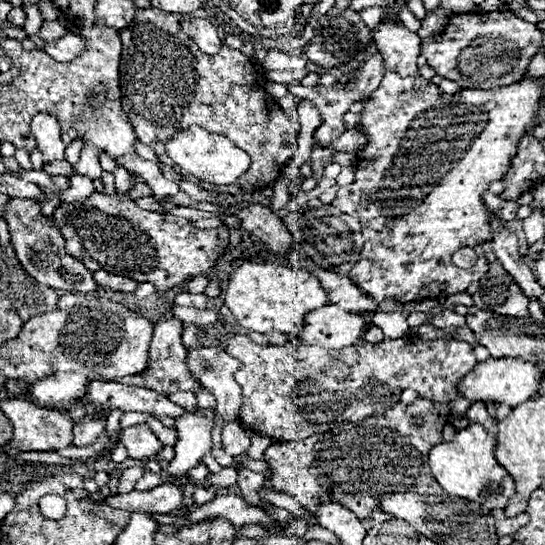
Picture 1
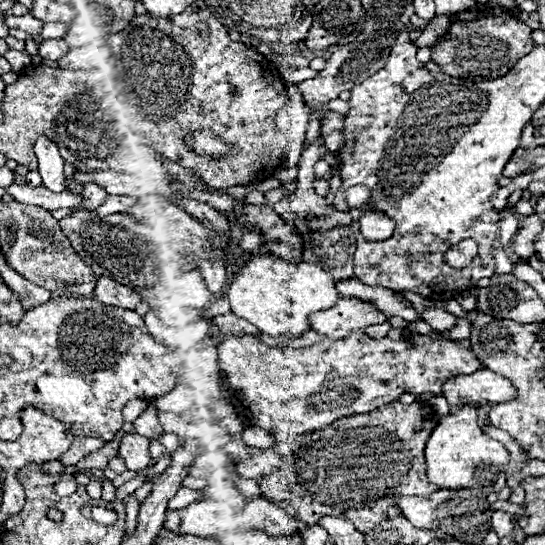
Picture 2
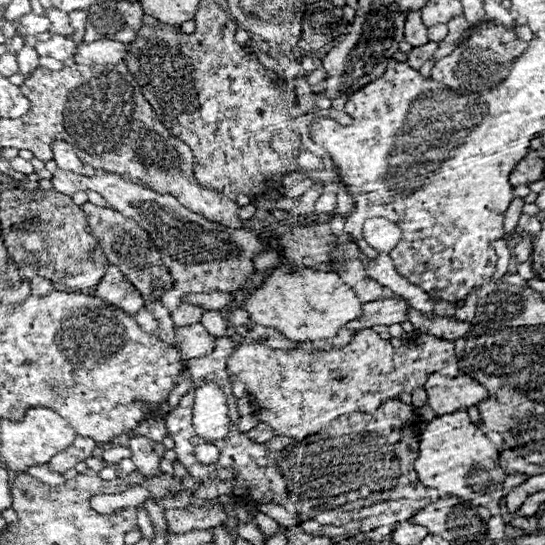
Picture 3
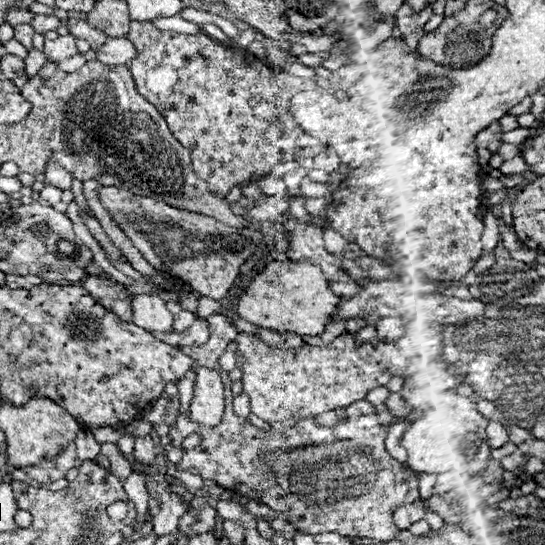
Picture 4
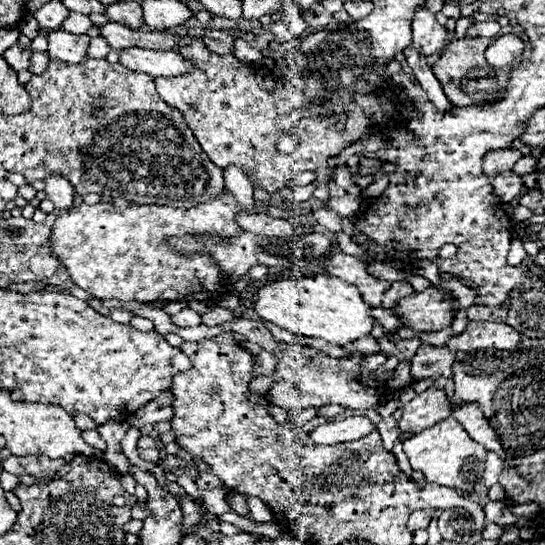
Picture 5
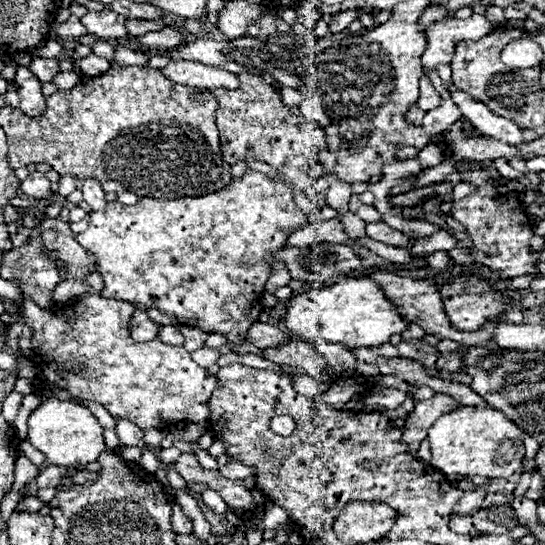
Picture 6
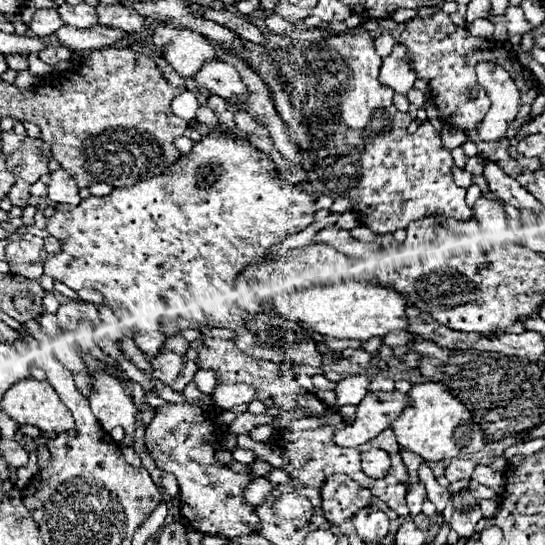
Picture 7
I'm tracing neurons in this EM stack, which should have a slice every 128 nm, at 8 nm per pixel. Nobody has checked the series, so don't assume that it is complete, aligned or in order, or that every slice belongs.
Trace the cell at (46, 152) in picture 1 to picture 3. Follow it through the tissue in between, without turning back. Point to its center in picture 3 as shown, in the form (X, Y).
(66, 159)

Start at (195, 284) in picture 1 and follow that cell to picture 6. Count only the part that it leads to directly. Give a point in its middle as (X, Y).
(205, 357)

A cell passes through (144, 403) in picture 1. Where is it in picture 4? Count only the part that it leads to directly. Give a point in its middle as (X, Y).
(340, 480)

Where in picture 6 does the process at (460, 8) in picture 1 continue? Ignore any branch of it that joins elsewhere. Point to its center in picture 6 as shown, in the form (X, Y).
(442, 38)

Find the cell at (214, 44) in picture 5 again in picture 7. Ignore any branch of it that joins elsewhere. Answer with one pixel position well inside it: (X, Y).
(357, 142)

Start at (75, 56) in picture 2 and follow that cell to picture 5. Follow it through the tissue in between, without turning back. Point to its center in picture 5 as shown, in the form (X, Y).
(156, 64)

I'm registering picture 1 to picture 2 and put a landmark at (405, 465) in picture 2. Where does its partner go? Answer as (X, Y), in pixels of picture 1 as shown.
(410, 470)

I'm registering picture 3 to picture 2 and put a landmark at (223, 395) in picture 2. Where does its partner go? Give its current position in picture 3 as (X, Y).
(236, 403)

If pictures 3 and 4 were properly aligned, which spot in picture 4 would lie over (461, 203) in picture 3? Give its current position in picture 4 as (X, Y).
(434, 172)

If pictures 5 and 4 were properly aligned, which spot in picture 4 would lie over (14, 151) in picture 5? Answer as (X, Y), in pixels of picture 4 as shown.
(20, 148)

